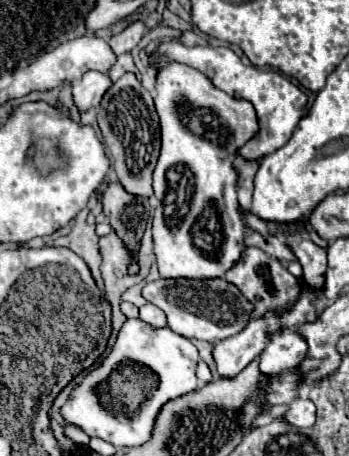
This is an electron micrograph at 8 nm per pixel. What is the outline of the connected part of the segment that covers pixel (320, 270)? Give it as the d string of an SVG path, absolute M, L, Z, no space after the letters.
M302 239L300 243L288 243L292 253L298 257L298 261L304 267L302 279L312 287L312 289L322 289L324 287L324 273L328 269L326 263L326 251L318 245L314 245L310 239Z

